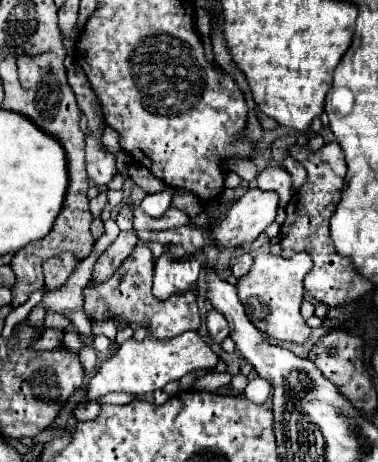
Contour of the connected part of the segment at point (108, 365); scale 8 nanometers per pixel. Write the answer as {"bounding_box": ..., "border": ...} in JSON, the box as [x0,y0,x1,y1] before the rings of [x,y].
{"bounding_box":[87,330,219,400],"border":[[[197,330],[183,332],[181,336],[175,336],[169,340],[157,340],[153,336],[147,336],[143,342],[137,342],[131,338],[125,344],[121,344],[119,350],[107,362],[99,366],[97,374],[91,378],[87,386],[87,398],[97,400],[109,392],[151,394],[193,370],[213,368],[217,360],[219,360],[217,354],[209,348],[209,344],[199,336]]]}

